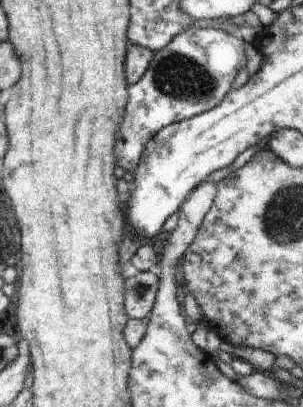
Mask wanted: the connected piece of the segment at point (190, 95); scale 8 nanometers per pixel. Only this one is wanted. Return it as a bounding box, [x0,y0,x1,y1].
[116,27,247,173]

